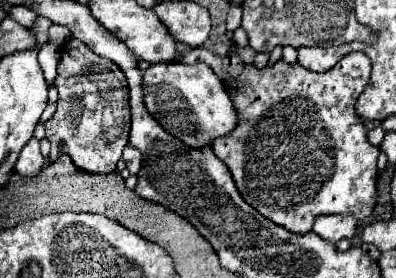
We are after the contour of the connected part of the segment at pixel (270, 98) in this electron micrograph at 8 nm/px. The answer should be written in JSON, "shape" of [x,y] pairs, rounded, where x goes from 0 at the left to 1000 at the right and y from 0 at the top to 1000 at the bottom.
{"shape":[[[881,191],[871,212],[861,212],[851,227],[851,241],[841,241],[826,263],[785,263],[780,248],[770,248],[760,234],[735,241],[720,219],[705,219],[694,241],[669,241],[669,248],[649,248],[644,234],[624,234],[598,284],[578,284],[568,299],[573,335],[578,335],[578,349],[583,349],[583,363],[588,363],[598,406],[604,406],[604,450],[568,500],[548,500],[548,514],[538,514],[538,550],[578,601],[609,709],[634,745],[644,745],[664,781],[674,781],[679,795],[720,817],[735,838],[770,845],[770,838],[780,838],[790,824],[790,795],[806,773],[851,773],[851,766],[861,766],[861,773],[891,773],[896,788],[912,795],[912,788],[927,788],[942,766],[942,745],[952,737],[952,629],[957,629],[952,565],[957,565],[957,529],[942,529],[927,507],[932,464],[917,450],[917,435],[896,406],[896,363],[912,342],[912,327],[922,320],[922,306],[932,299],[932,277],[937,277],[937,219],[932,219],[932,205],[922,205],[922,191]]]}

